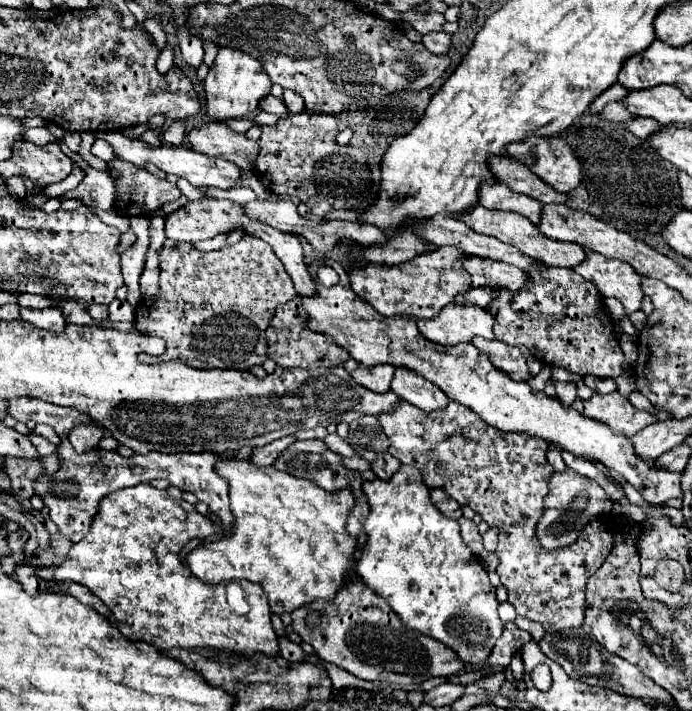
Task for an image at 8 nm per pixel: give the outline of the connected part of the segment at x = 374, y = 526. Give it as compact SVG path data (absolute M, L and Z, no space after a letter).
M401 465L389 481L365 481L363 491L371 507L371 513L365 519L367 543L357 563L357 573L361 575L363 583L383 597L407 627L439 639L469 663L487 661L491 647L503 633L503 623L497 615L499 603L495 599L495 589L489 583L487 571L461 539L459 523L445 517L431 503L429 487L423 483L423 475L419 469L411 469L411 465Z

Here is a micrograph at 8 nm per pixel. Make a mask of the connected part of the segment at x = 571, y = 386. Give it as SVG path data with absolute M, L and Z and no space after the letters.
M555 383L557 397L561 399L563 405L571 405L577 399L577 385L575 383Z

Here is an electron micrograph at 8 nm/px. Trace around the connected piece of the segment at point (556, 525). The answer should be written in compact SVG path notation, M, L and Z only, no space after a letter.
M565 469L561 473L553 473L549 479L549 495L545 497L545 513L537 523L537 537L541 545L549 551L561 549L565 545L575 543L581 529L591 521L591 517L609 513L611 501L603 499L605 491L591 479L577 475L573 469Z

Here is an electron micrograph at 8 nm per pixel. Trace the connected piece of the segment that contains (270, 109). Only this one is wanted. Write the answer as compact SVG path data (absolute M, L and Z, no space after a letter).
M273 95L263 97L263 101L259 101L259 109L261 109L261 111L267 111L267 113L275 113L275 115L279 115L279 117L289 115L289 111L287 111L283 99L273 97Z

